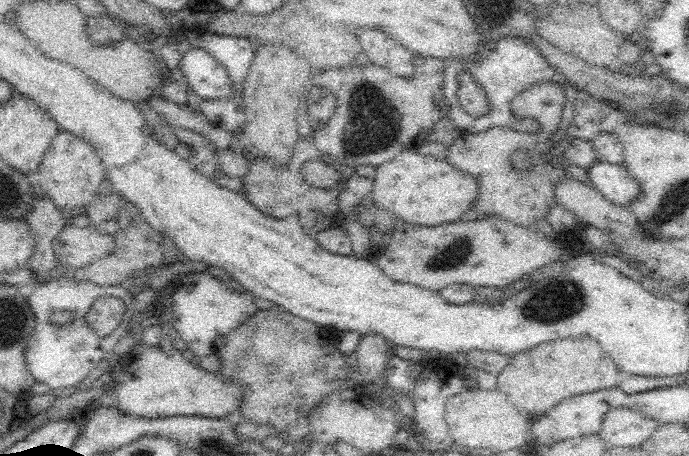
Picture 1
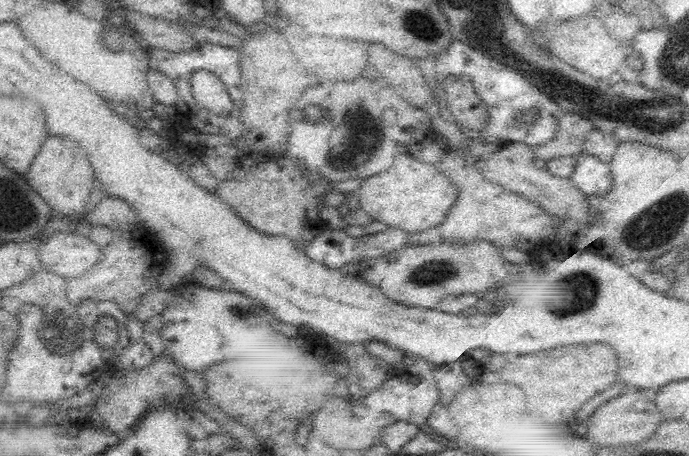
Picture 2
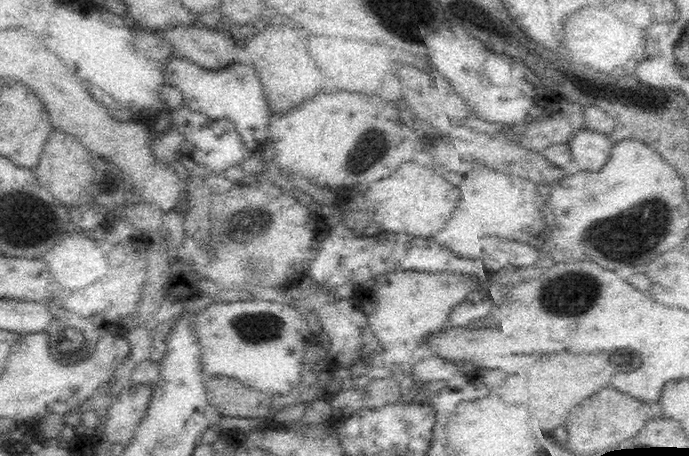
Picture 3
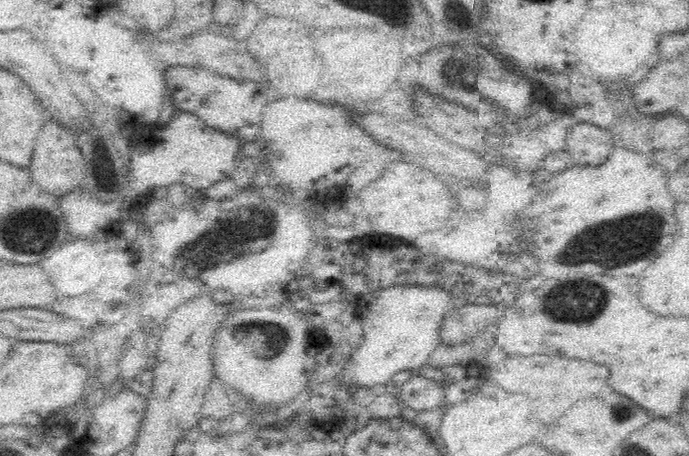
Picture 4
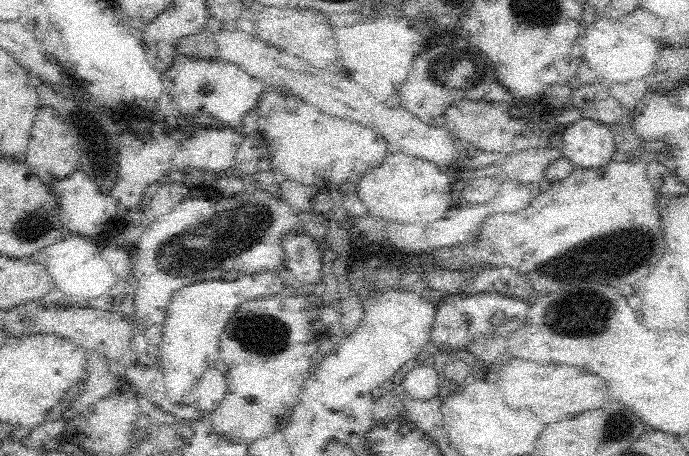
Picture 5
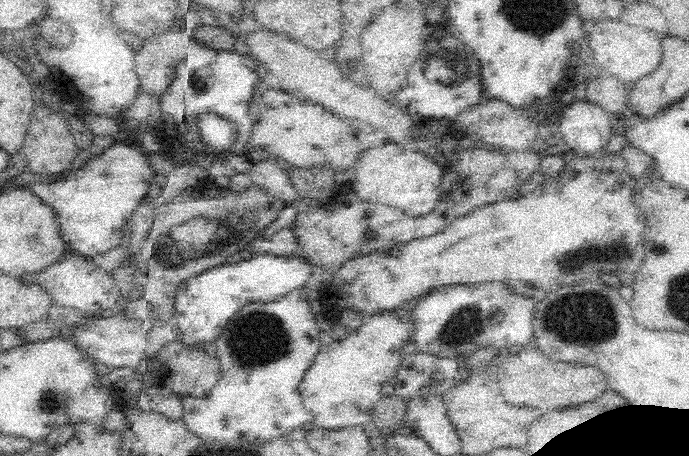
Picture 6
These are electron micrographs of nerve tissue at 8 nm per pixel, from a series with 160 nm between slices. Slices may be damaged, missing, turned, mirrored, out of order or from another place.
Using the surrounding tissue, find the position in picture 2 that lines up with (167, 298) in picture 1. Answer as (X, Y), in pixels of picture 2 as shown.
(160, 304)

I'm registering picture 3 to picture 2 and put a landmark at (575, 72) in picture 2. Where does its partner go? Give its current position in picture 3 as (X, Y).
(579, 56)

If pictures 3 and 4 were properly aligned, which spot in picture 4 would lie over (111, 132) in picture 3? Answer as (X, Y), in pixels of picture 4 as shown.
(108, 131)

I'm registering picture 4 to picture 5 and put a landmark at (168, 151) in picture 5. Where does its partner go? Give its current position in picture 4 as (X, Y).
(168, 160)

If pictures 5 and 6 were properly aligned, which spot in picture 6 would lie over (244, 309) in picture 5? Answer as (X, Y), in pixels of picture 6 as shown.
(245, 299)

